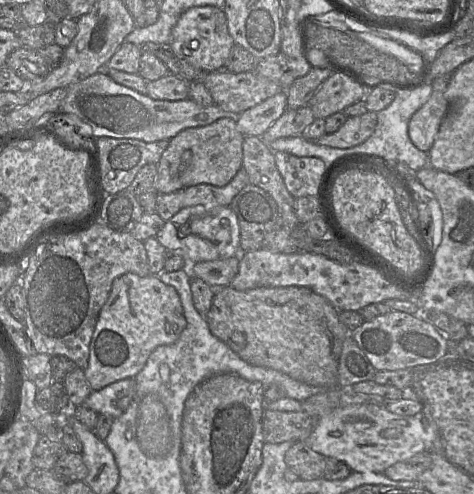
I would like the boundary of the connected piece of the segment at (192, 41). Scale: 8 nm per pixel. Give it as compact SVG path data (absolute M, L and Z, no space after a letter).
M214 6L188 8L179 16L171 31L170 46L173 52L179 58L203 72L224 69L234 45L223 9Z

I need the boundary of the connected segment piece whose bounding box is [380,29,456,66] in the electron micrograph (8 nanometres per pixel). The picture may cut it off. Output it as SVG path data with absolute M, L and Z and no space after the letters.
M380 29L380 34L390 37L394 42L401 42L403 46L409 49L412 47L411 50L421 56L422 64L425 66L431 64L439 51L456 38L454 29L441 35L425 37L395 29Z

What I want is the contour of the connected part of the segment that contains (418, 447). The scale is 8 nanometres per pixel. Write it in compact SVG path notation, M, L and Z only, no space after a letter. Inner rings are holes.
M352 404L338 407L322 416L305 443L324 457L335 458L346 463L351 471L383 473L389 466L426 451L426 430L421 412L406 416L390 412L379 404Z

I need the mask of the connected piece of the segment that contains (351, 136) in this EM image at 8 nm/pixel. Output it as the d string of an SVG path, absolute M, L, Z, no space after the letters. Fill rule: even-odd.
M366 111L359 116L347 117L343 125L334 133L324 134L317 140L308 140L312 143L329 146L332 148L345 149L357 146L365 142L374 132L377 124L376 112Z

